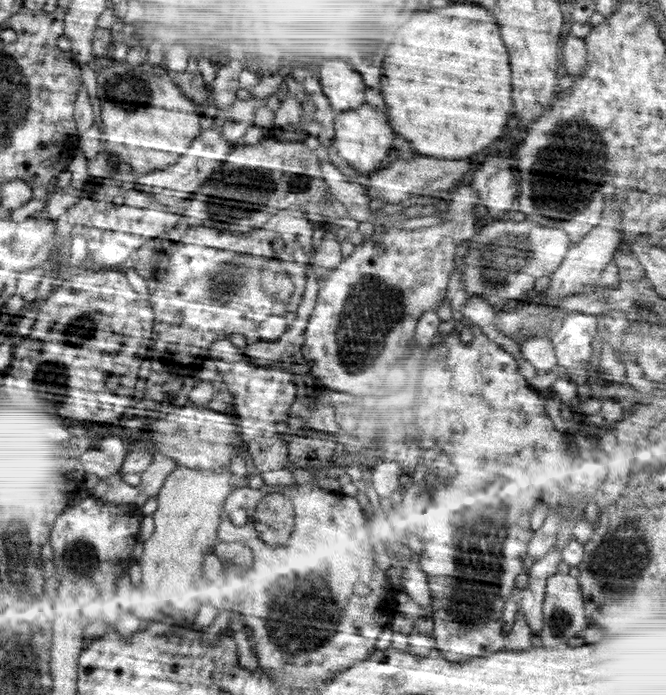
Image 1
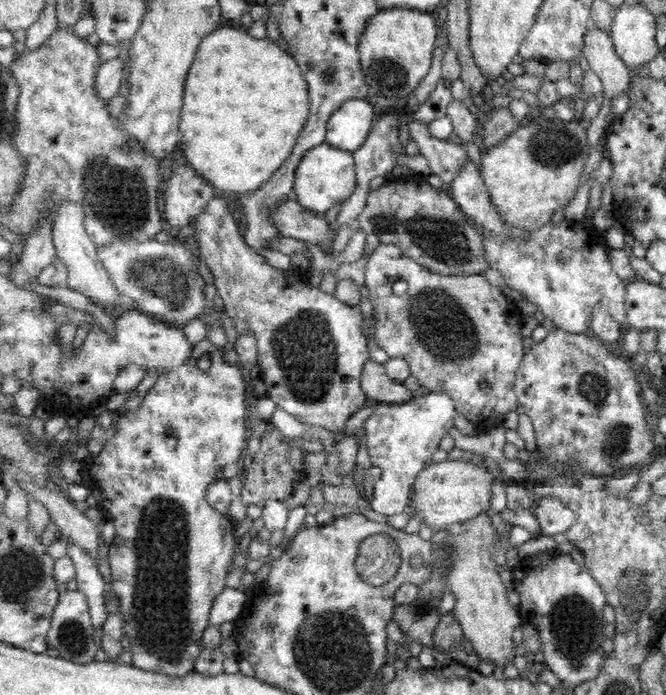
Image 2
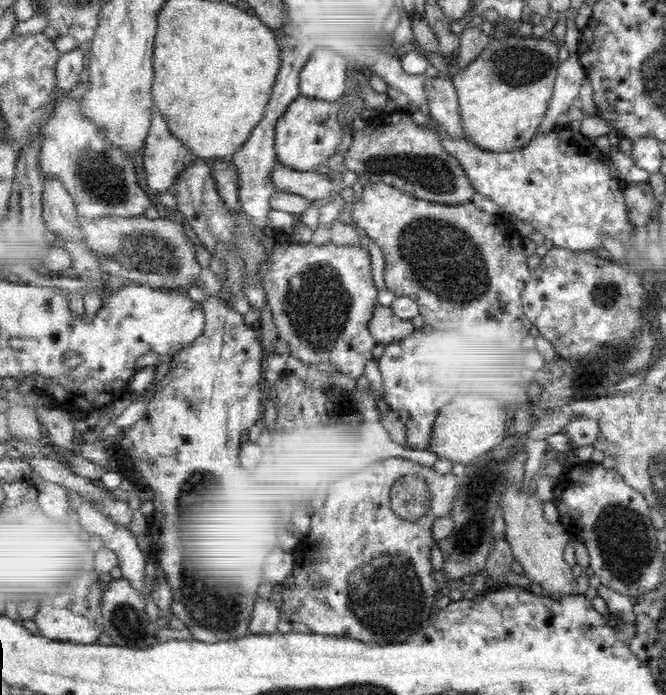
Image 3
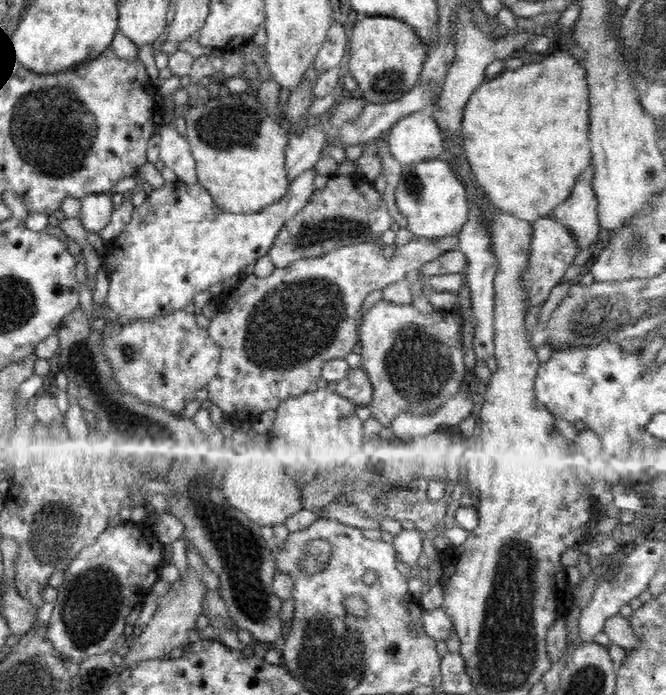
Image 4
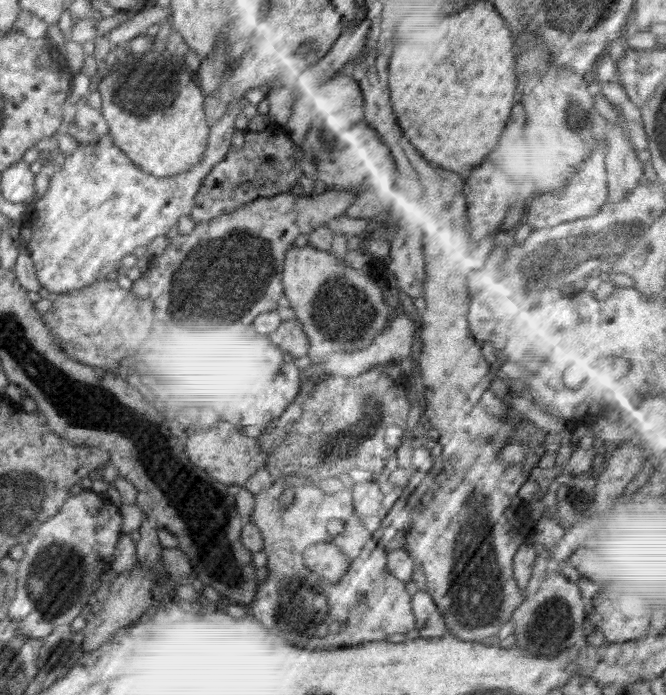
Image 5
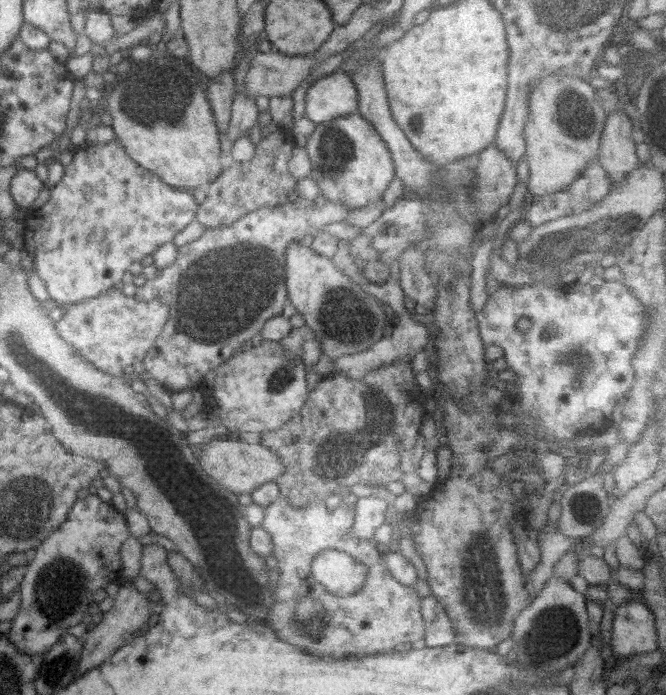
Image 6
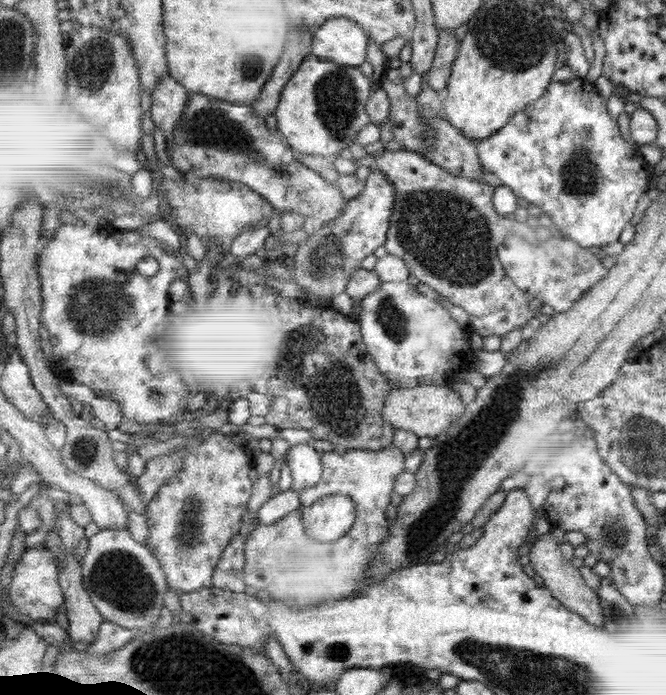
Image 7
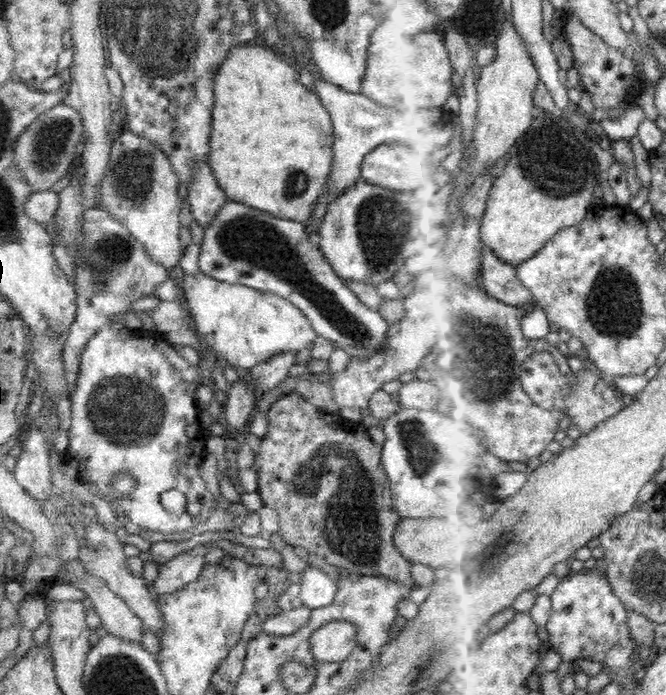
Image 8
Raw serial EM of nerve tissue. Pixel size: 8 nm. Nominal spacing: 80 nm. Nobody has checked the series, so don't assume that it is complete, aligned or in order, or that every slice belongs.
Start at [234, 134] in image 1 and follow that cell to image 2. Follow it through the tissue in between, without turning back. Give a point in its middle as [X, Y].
[447, 160]

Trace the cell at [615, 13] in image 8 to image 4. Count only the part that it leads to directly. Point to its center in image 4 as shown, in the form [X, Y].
[189, 12]

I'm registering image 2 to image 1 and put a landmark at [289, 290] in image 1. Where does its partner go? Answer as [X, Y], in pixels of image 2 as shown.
[385, 331]

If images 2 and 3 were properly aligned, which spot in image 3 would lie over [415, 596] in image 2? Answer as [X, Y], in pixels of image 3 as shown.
[459, 529]

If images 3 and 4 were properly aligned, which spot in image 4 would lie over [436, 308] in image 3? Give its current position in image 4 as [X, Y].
[302, 369]

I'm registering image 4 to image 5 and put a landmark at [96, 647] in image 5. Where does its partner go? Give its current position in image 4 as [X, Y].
[125, 680]

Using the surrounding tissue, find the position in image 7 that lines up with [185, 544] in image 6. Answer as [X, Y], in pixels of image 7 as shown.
[486, 486]

